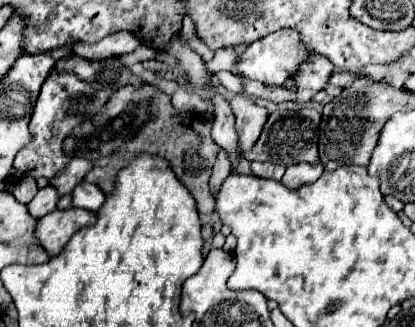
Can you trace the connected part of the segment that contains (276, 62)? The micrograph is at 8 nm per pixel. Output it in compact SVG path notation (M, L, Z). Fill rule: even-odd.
M277 31L277 33L271 33L255 43L251 43L237 59L237 65L233 65L231 73L233 75L239 75L239 77L247 77L247 79L255 79L255 81L261 81L265 85L283 85L291 73L295 73L299 69L299 65L309 57L311 49L301 43L297 31Z

